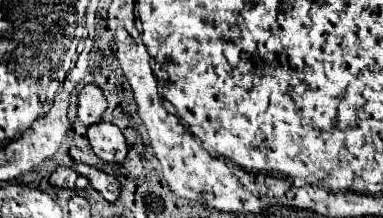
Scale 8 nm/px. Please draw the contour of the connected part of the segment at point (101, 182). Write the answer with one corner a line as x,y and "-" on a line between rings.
77,163
77,165
73,165
73,169
75,169
79,175
87,177
89,183
91,183
107,201
115,201
115,199
119,197
121,185
119,185
119,181
117,181
113,175
109,175
109,173
105,173
105,171
99,171
99,169
95,169
95,167
91,167
91,165
85,165
85,163

